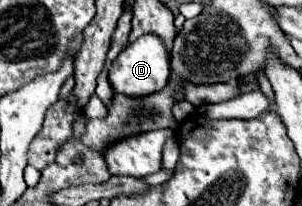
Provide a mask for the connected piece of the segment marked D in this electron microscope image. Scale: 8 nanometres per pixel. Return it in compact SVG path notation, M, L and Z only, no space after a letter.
M154 35L140 37L132 45L124 47L122 53L112 61L108 69L108 81L112 91L122 93L126 97L134 97L134 99L146 97L164 89L168 85L168 77L170 77L170 55L166 47L162 45L162 41L158 41L158 37Z

